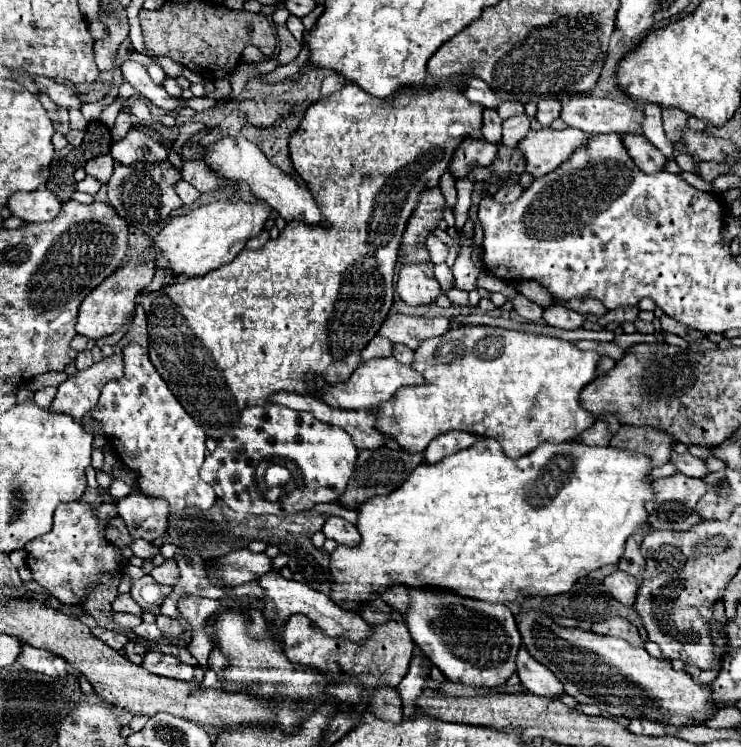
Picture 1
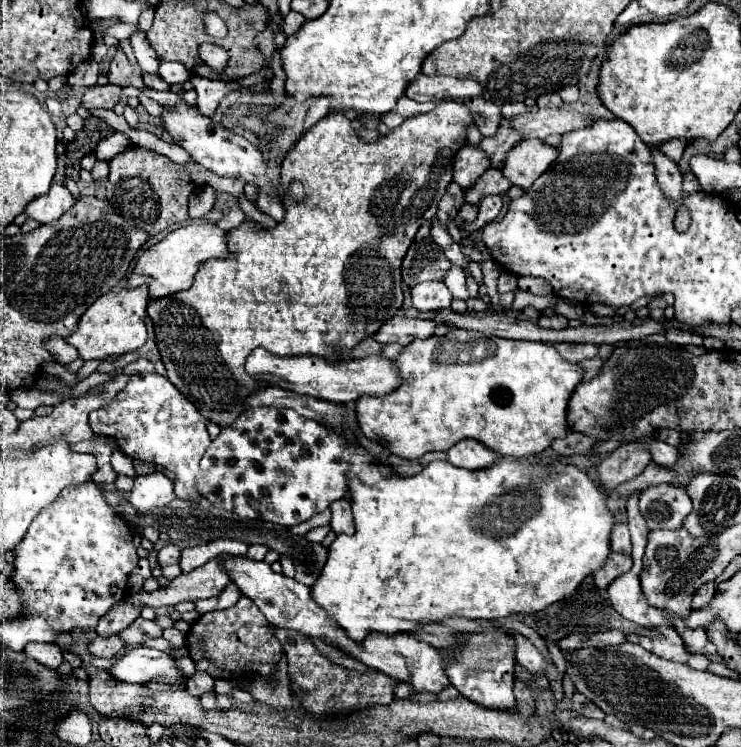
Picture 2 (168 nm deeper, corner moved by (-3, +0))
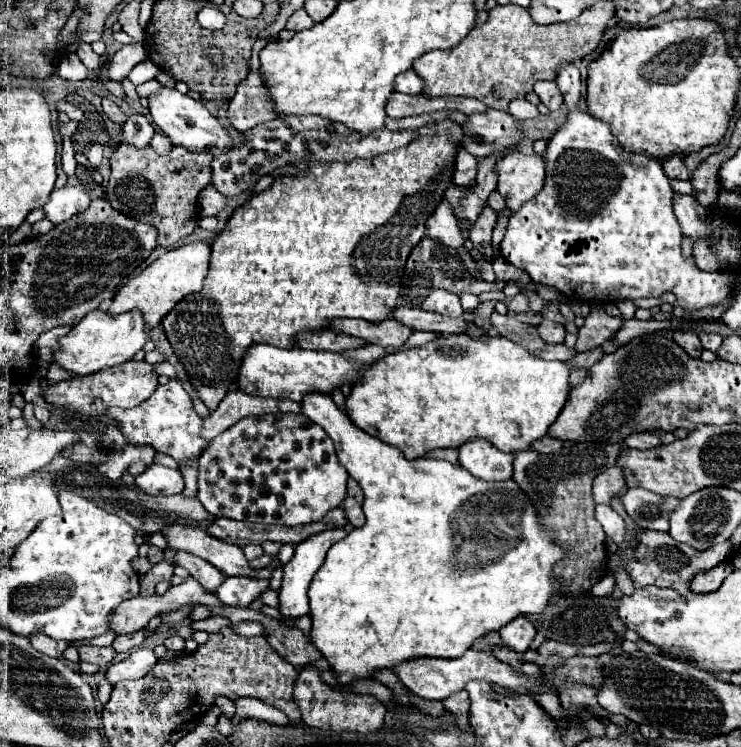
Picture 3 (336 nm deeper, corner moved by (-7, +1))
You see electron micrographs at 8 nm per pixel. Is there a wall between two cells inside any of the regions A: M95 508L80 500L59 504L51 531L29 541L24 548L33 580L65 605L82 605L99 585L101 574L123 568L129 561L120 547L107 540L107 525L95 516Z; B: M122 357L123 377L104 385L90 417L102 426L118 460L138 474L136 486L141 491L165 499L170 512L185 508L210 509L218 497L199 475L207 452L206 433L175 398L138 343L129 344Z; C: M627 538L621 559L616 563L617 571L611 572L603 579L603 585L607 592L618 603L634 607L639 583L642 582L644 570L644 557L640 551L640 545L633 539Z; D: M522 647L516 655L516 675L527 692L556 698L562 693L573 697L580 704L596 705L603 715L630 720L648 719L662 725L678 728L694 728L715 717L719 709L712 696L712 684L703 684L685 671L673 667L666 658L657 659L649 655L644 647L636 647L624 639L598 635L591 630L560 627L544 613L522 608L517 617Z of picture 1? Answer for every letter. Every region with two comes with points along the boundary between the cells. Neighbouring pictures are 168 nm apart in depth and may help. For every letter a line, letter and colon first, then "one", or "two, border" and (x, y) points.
A: one
B: one
C: two, border (618, 570), (624, 570), (639, 582)
D: two, border (522, 646), (548, 668), (559, 681), (564, 691)

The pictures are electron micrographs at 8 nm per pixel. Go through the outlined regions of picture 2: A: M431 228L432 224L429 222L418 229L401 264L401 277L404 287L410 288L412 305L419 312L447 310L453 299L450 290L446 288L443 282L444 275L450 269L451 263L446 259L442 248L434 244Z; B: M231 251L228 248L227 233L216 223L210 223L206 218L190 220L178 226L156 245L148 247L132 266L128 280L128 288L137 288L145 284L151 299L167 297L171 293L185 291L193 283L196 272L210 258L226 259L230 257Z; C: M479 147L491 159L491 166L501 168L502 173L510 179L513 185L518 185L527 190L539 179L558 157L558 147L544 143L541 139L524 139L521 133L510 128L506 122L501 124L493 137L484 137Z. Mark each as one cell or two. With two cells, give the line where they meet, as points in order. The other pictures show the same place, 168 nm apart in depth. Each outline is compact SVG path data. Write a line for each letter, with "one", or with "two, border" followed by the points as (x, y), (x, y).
A: two, border (442, 281), (428, 279), (418, 282), (410, 288)
B: one
C: two, border (522, 137), (505, 155), (501, 167)

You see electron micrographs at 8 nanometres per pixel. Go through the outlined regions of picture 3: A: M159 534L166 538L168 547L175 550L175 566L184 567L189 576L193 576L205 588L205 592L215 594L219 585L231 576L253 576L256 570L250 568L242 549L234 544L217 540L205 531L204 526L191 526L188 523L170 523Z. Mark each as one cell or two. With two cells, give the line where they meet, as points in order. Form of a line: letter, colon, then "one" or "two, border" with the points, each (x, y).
A: two, border (175, 551), (188, 551), (202, 557), (227, 576)

